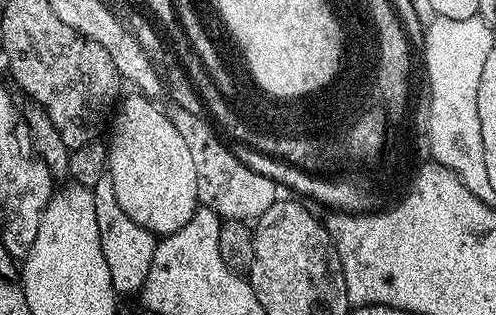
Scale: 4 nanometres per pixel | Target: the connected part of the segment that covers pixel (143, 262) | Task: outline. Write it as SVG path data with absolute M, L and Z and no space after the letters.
M106 178L92 187L95 198L95 218L99 222L99 242L103 246L103 258L107 258L107 270L111 273L111 286L122 297L140 293L143 282L147 278L147 270L151 270L151 258L157 249L154 233L143 226L131 222L127 214L115 202L115 190Z

